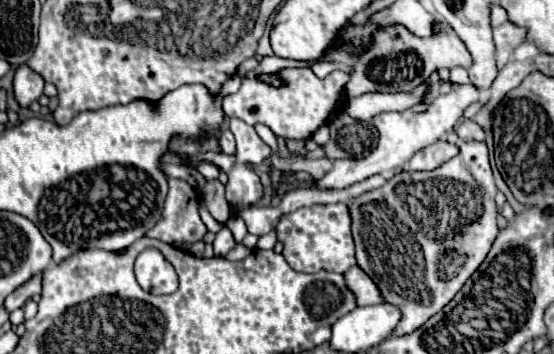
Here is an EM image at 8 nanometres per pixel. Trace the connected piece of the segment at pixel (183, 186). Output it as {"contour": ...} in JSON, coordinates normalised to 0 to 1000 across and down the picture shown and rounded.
{"contour":[[[303,503],[303,548],[292,593],[292,616],[267,672],[285,672],[300,689],[314,684],[357,684],[372,661],[372,638],[357,599],[357,542],[332,508]]]}

